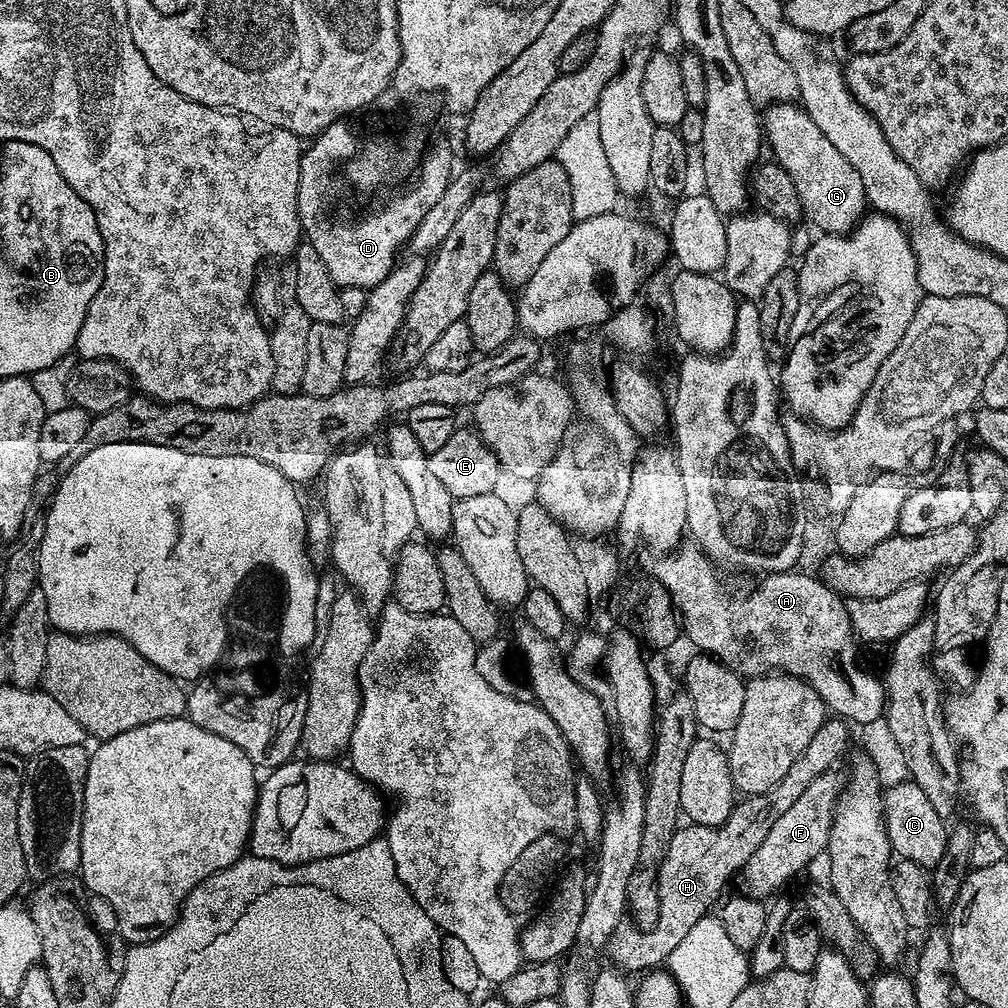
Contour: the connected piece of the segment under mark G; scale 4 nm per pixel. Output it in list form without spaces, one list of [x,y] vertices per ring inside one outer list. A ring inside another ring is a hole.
[[[792,102],[771,105],[763,113],[762,132],[767,147],[769,144],[776,155],[773,156],[775,163],[786,169],[794,182],[794,190],[798,190],[803,215],[809,216],[821,228],[821,233],[851,232],[866,212],[862,178],[858,178],[858,170],[854,170],[854,166],[850,166],[850,162],[838,154],[830,138],[826,138],[826,134],[814,126],[803,107]]]

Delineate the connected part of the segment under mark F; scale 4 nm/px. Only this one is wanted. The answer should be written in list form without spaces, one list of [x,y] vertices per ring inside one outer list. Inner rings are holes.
[[[829,770],[814,778],[802,795],[794,801],[794,806],[770,826],[770,834],[766,834],[766,842],[754,850],[754,854],[746,862],[740,879],[744,886],[743,891],[756,899],[771,897],[774,890],[778,889],[791,876],[796,876],[816,855],[823,853],[828,847],[832,817],[836,811],[836,801],[842,791],[842,776],[836,770]]]

